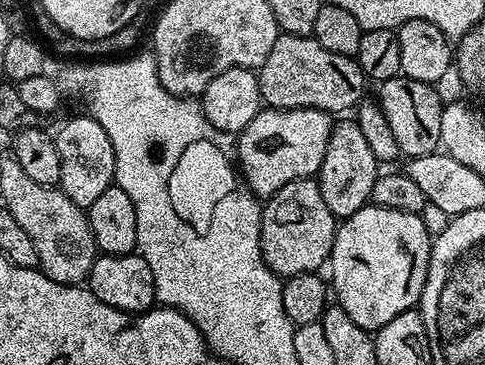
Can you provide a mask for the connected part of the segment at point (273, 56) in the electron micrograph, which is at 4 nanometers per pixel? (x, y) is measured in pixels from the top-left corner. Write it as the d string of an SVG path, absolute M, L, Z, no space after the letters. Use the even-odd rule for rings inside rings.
M278 33L275 48L271 48L256 76L262 103L275 110L315 108L337 116L340 110L352 111L366 97L367 79L356 57L327 52L316 38L304 34Z

